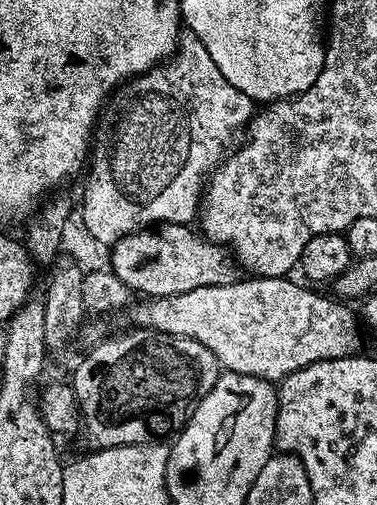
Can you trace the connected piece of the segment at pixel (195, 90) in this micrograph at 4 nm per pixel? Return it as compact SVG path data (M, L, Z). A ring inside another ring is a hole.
M183 31L169 60L125 81L103 109L101 131L103 128L108 139L122 144L123 150L130 152L130 157L119 168L109 168L106 164L89 165L90 173L89 168L85 173L86 197L82 204L80 200L82 224L87 234L105 246L112 246L121 236L139 232L141 228L160 224L189 225L190 219L199 215L200 201L210 173L222 163L228 149L235 143L234 135L249 125L255 111L255 101L236 90L236 86L220 74L220 66L216 66L212 54L204 50L204 42L200 42L194 32Z

